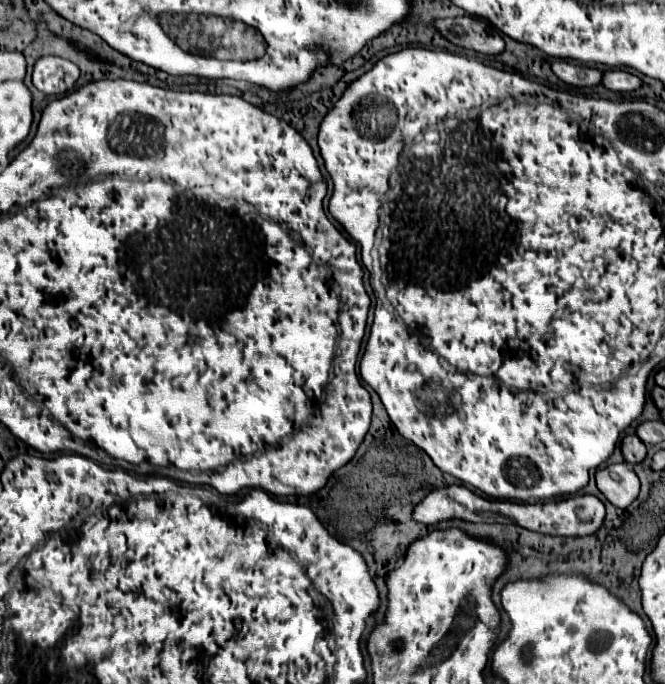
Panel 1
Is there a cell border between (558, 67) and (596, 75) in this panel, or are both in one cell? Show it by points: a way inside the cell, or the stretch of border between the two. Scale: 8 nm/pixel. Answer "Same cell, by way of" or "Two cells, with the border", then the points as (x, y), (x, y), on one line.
Same cell, by way of (575, 80)

